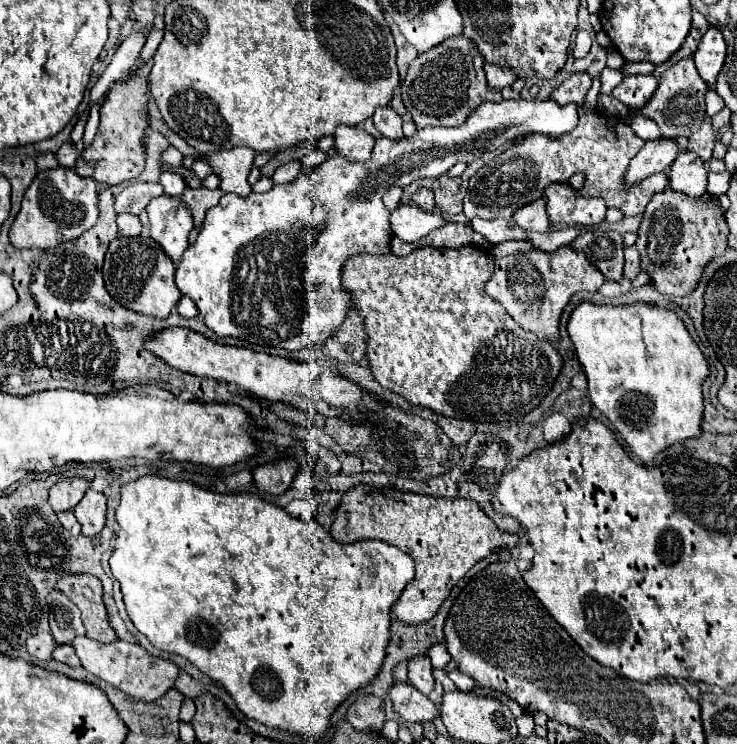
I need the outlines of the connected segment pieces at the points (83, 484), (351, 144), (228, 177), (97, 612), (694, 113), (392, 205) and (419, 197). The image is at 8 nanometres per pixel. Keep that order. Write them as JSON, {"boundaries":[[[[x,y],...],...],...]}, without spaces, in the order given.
{"boundaries":[[[[74,478],[74,480],[64,480],[52,486],[50,490],[50,506],[54,512],[64,512],[64,510],[74,510],[74,506],[82,500],[86,490],[90,488],[90,480],[84,478]]],[[[340,126],[334,134],[334,150],[338,156],[352,160],[352,162],[366,162],[372,154],[376,138],[360,128]]],[[[230,148],[224,152],[212,152],[204,154],[200,152],[196,158],[204,160],[210,164],[214,174],[220,178],[220,190],[224,194],[238,194],[238,196],[248,196],[252,192],[246,176],[252,168],[254,160],[254,150],[250,148]]],[[[70,574],[58,580],[58,588],[82,610],[82,622],[86,636],[98,642],[116,642],[116,630],[106,616],[106,604],[102,600],[102,584],[90,574]]],[[[684,58],[684,60],[676,62],[674,66],[670,66],[662,74],[660,86],[652,94],[652,100],[648,100],[648,104],[637,110],[637,113],[654,120],[660,126],[660,132],[662,132],[664,138],[690,136],[700,128],[700,124],[702,124],[704,116],[706,116],[706,102],[704,102],[706,90],[708,90],[708,86],[700,78],[698,70],[694,66],[694,60]]],[[[390,188],[386,194],[384,194],[384,206],[392,212],[400,206],[400,198],[402,198],[402,188]]],[[[420,188],[414,196],[412,196],[414,204],[420,206],[422,210],[432,210],[434,208],[434,194],[428,188]]]]}

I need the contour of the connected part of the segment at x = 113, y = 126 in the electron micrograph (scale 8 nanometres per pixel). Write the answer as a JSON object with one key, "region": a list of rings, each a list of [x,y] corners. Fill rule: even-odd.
{"region":[[[136,70],[134,74],[130,74],[130,78],[124,78],[124,82],[118,82],[110,90],[108,100],[100,108],[98,132],[92,144],[80,152],[80,160],[84,162],[84,166],[76,166],[76,174],[88,176],[108,186],[134,180],[144,168],[142,136],[144,128],[148,126],[146,110],[148,110],[146,78],[142,76],[142,70]]]}

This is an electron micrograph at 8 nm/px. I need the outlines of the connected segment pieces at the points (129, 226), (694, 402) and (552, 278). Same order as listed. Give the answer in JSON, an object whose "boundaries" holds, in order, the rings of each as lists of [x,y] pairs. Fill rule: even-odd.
{"boundaries":[[[[118,214],[118,230],[120,230],[120,236],[140,236],[142,226],[138,216]]],[[[582,302],[568,320],[568,334],[586,372],[590,400],[612,422],[640,460],[652,462],[668,446],[700,436],[704,416],[702,382],[708,378],[710,366],[684,322],[672,310],[644,302],[630,306],[596,306]]],[[[562,246],[554,252],[516,252],[496,260],[496,270],[486,284],[488,296],[496,298],[504,310],[528,332],[556,344],[560,340],[560,316],[576,292],[596,292],[604,284],[602,272],[592,266],[584,254]]]]}

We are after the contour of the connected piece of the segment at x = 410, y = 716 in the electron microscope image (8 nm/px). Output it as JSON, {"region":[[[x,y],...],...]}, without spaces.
{"region":[[[396,682],[390,688],[388,696],[390,696],[392,704],[394,704],[394,710],[406,722],[412,722],[412,724],[414,722],[426,722],[426,720],[434,722],[438,718],[438,714],[440,714],[436,704],[428,696],[420,694],[408,682]]]}

